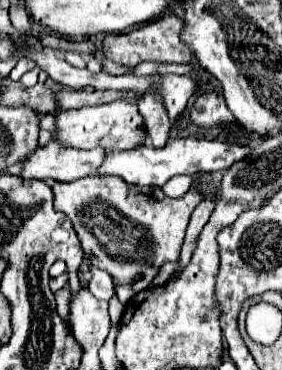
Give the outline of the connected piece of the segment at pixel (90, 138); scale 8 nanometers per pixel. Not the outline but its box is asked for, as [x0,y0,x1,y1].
[56,99,146,151]

